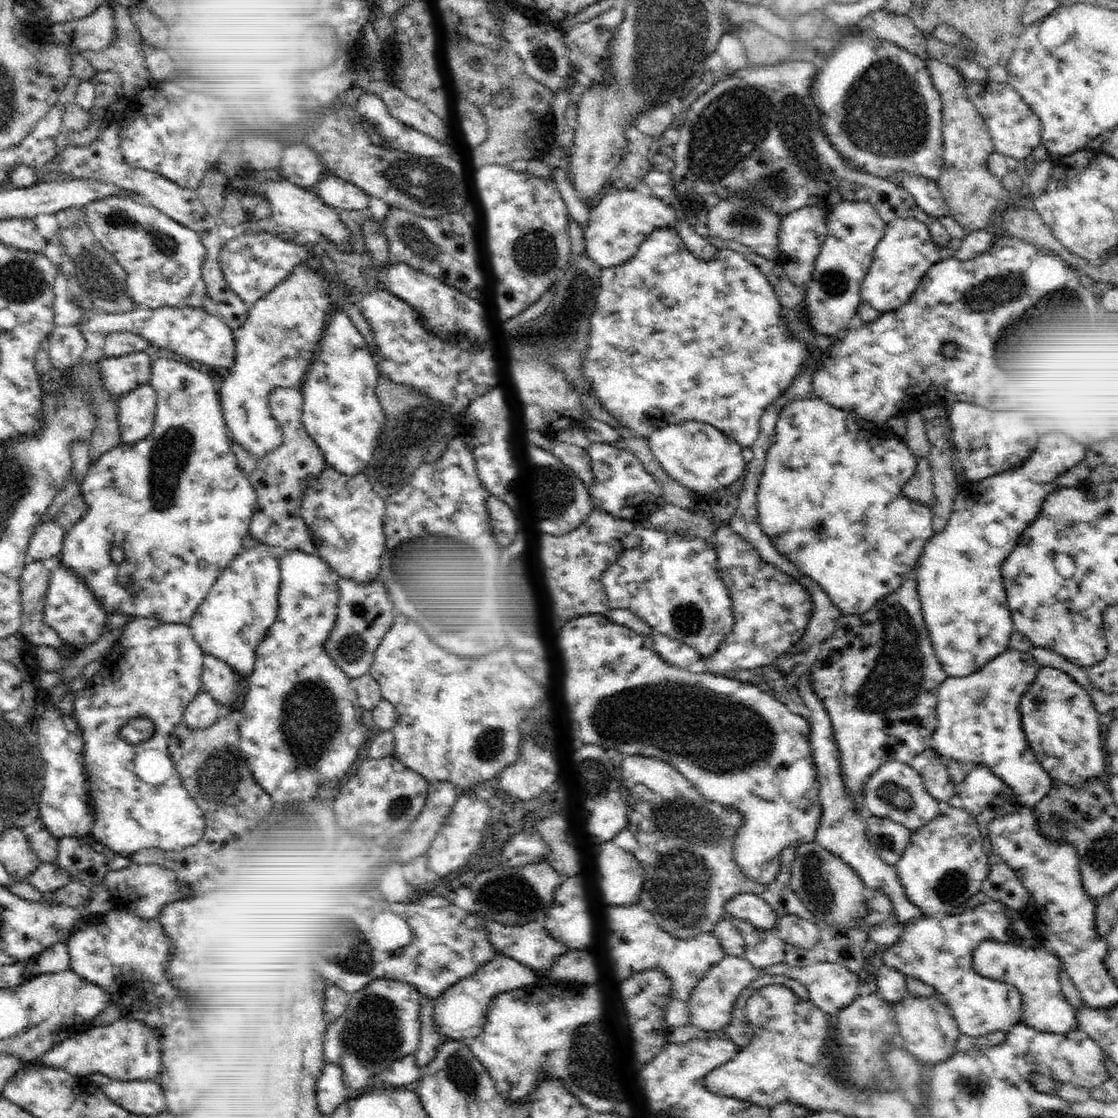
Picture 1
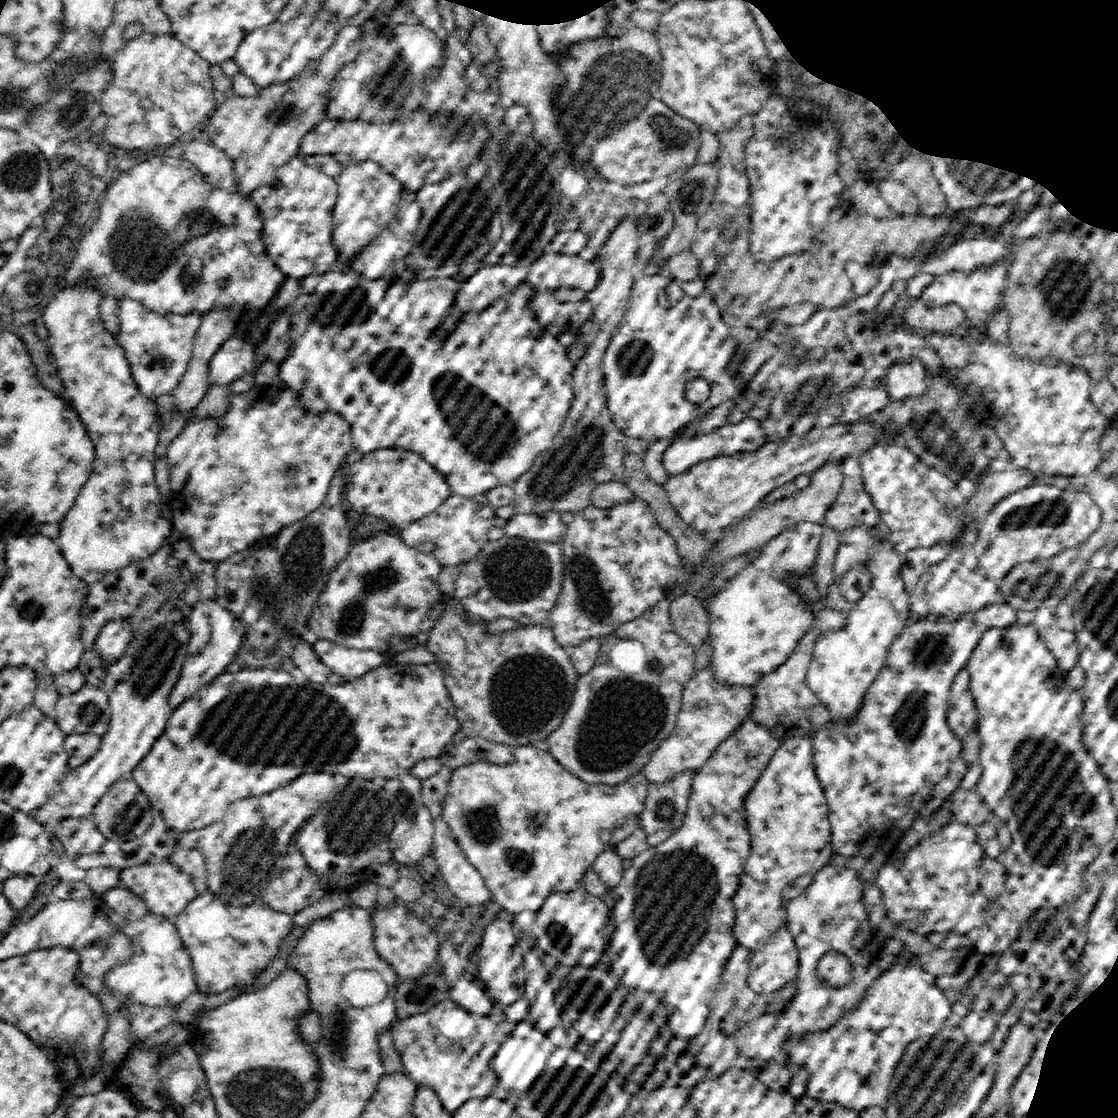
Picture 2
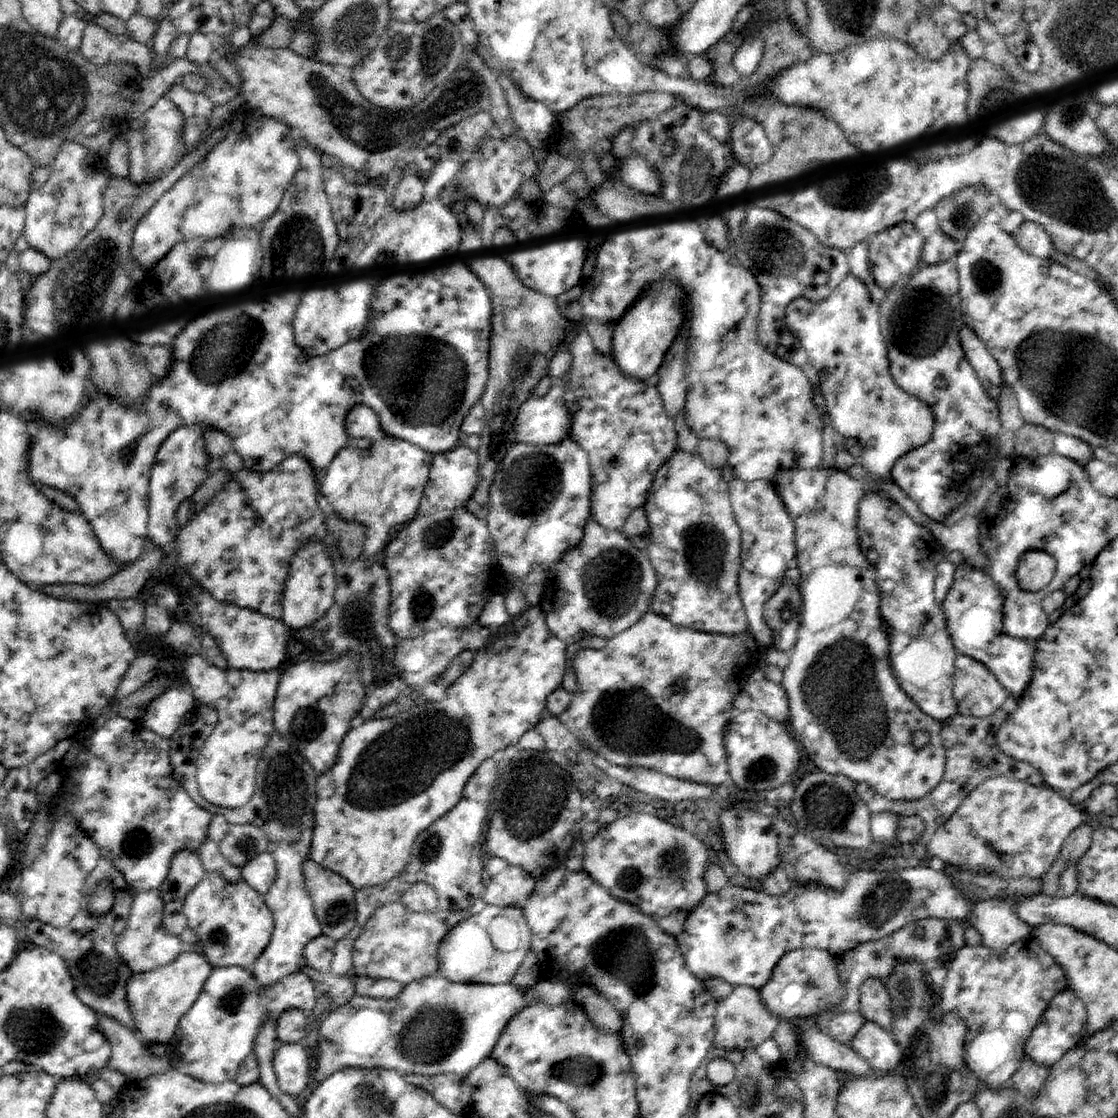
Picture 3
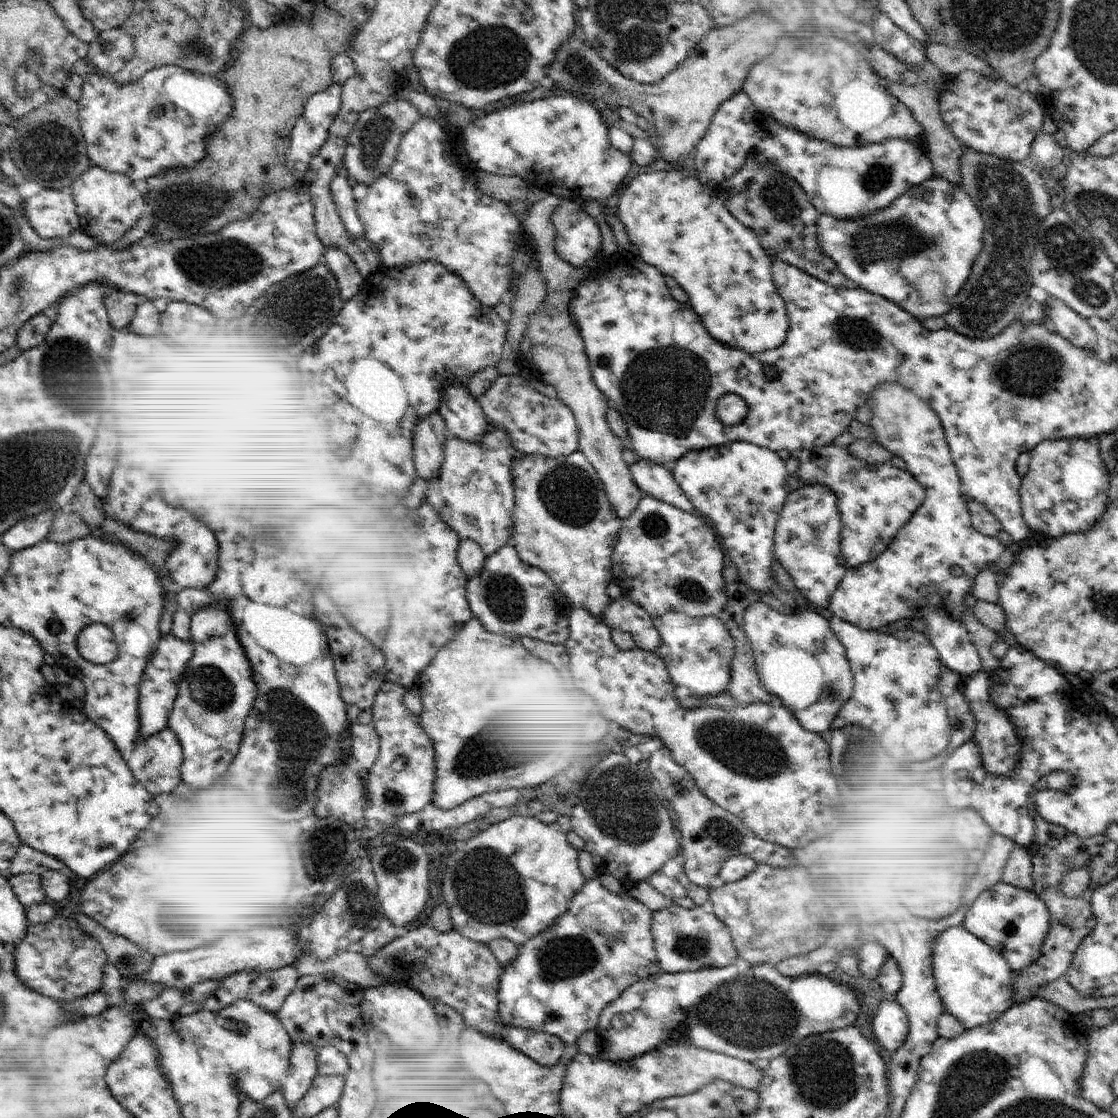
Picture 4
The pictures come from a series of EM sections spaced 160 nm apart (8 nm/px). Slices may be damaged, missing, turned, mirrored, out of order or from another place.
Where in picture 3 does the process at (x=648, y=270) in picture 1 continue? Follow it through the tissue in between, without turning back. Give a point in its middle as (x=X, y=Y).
(x=423, y=362)

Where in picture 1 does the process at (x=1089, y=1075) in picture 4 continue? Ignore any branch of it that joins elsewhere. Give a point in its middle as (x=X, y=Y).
(x=1062, y=915)

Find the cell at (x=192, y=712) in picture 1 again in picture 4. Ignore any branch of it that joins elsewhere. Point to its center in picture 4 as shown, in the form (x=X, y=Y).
(x=157, y=763)

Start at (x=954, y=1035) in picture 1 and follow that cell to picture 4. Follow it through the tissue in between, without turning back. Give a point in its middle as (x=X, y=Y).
(x=892, y=1026)

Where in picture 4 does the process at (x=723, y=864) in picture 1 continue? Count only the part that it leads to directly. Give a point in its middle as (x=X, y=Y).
(x=712, y=836)

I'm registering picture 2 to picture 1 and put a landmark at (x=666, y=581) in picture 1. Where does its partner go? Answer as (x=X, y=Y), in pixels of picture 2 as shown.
(x=377, y=602)

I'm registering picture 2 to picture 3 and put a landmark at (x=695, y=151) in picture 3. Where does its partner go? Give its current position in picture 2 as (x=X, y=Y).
(x=845, y=351)

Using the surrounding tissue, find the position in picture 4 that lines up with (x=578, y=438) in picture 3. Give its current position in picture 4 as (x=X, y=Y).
(x=519, y=456)

